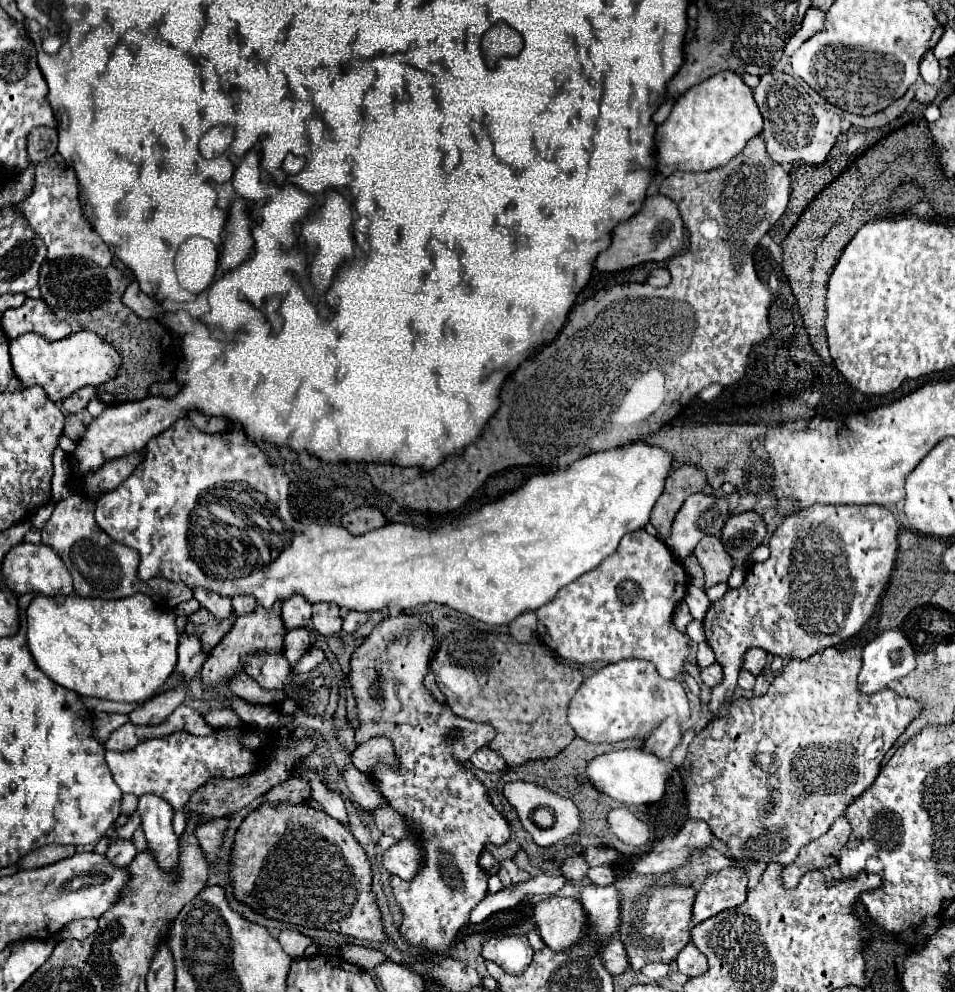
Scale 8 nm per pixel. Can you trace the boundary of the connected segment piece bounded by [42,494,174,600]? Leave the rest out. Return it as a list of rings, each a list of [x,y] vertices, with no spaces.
[[[74,494],[66,500],[60,500],[42,528],[42,542],[48,544],[66,564],[72,580],[74,580],[74,592],[78,596],[90,596],[90,598],[126,598],[136,592],[142,592],[144,588],[172,592],[174,584],[154,578],[148,582],[136,580],[136,568],[138,568],[138,552],[132,548],[124,548],[108,538],[104,530],[98,528],[94,520],[94,502],[88,500],[82,494]]]

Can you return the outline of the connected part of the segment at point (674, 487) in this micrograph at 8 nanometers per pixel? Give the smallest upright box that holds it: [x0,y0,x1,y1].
[650,464,708,540]

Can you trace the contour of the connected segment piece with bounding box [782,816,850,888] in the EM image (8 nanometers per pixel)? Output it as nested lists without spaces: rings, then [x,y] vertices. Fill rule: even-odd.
[[[842,816],[840,820],[836,820],[836,824],[832,824],[832,828],[820,836],[818,840],[806,844],[798,858],[784,868],[784,882],[788,888],[796,886],[798,880],[808,872],[808,870],[814,870],[814,868],[828,868],[832,864],[838,862],[840,858],[840,850],[844,848],[844,844],[848,842],[848,836],[850,836],[850,826],[846,822],[846,818]]]

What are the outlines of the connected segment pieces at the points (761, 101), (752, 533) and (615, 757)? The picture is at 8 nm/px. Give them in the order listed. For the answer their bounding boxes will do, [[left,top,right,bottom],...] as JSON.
[[754,74,840,164],[720,512,766,564],[586,748,674,806]]

